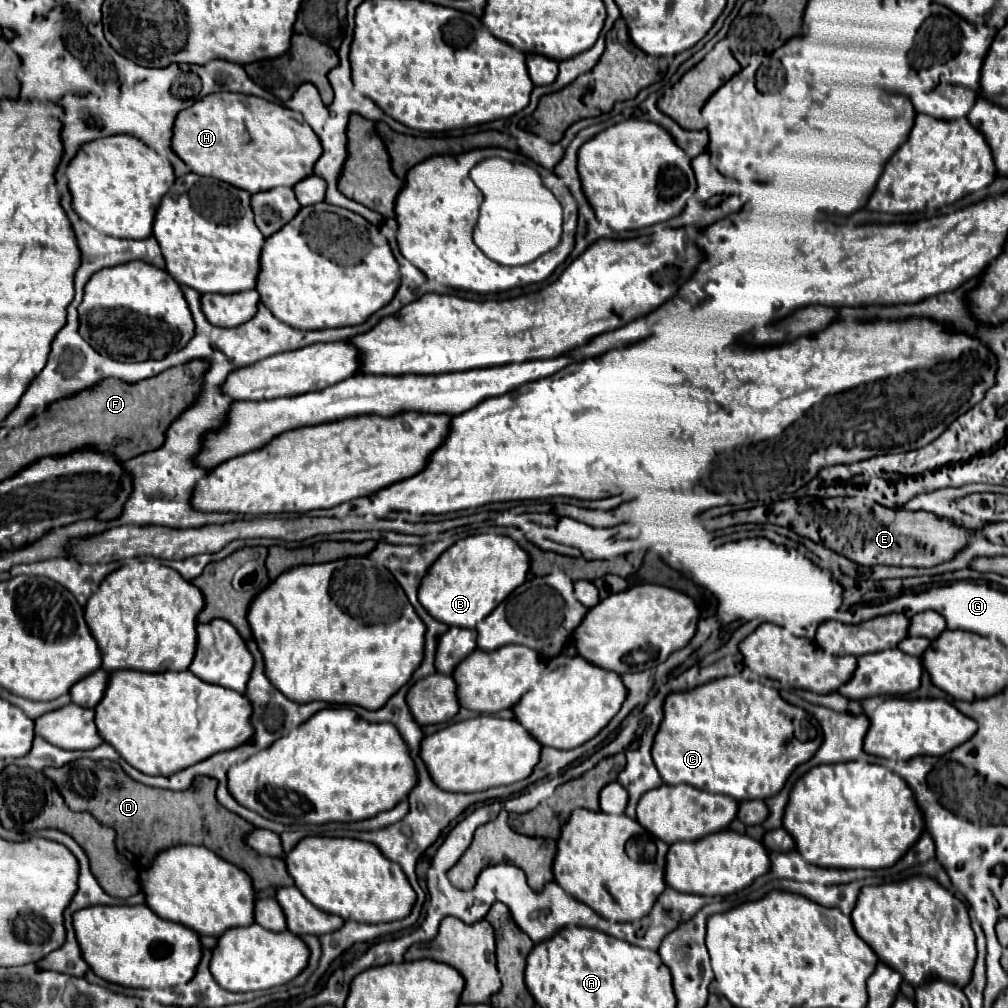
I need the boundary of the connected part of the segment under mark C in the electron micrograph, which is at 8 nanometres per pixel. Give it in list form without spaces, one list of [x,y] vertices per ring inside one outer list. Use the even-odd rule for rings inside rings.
[[[723,677],[689,691],[671,693],[663,709],[665,719],[653,743],[653,761],[661,779],[667,785],[685,783],[701,791],[729,795],[737,801],[775,797],[789,775],[801,763],[807,763],[823,743],[823,731],[815,717],[783,701],[775,689],[741,677]]]

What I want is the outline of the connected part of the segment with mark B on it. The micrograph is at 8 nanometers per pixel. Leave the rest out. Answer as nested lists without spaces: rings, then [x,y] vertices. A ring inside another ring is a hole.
[[[471,535],[449,547],[423,577],[419,587],[419,603],[427,613],[449,627],[475,629],[515,587],[523,585],[531,559],[507,535]]]

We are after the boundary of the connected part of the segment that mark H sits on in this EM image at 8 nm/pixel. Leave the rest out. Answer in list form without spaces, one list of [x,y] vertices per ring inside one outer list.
[[[211,93],[195,101],[189,109],[179,111],[173,125],[171,149],[191,173],[221,179],[223,183],[235,185],[249,193],[269,191],[273,187],[293,187],[293,183],[313,175],[313,165],[323,151],[317,135],[305,125],[301,113],[243,93]]]

